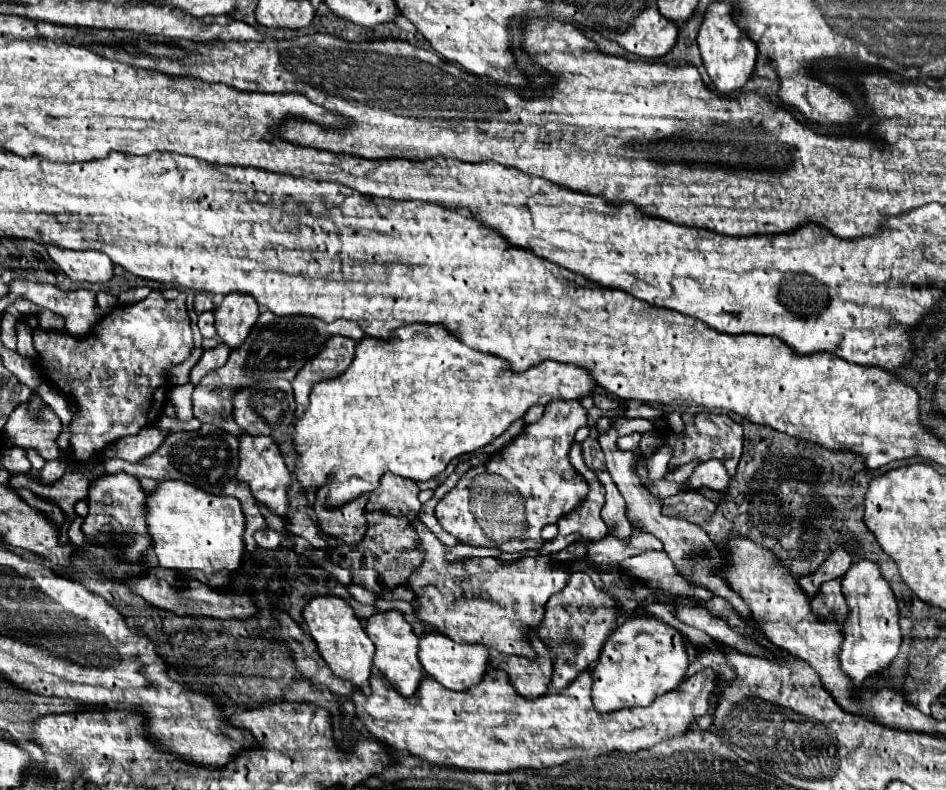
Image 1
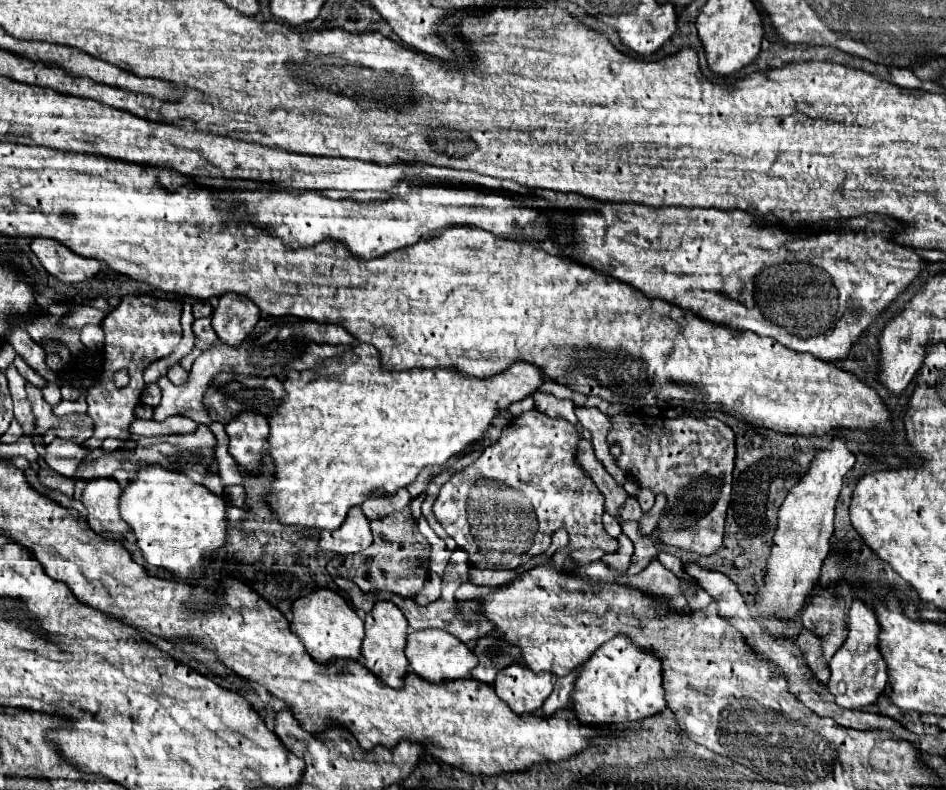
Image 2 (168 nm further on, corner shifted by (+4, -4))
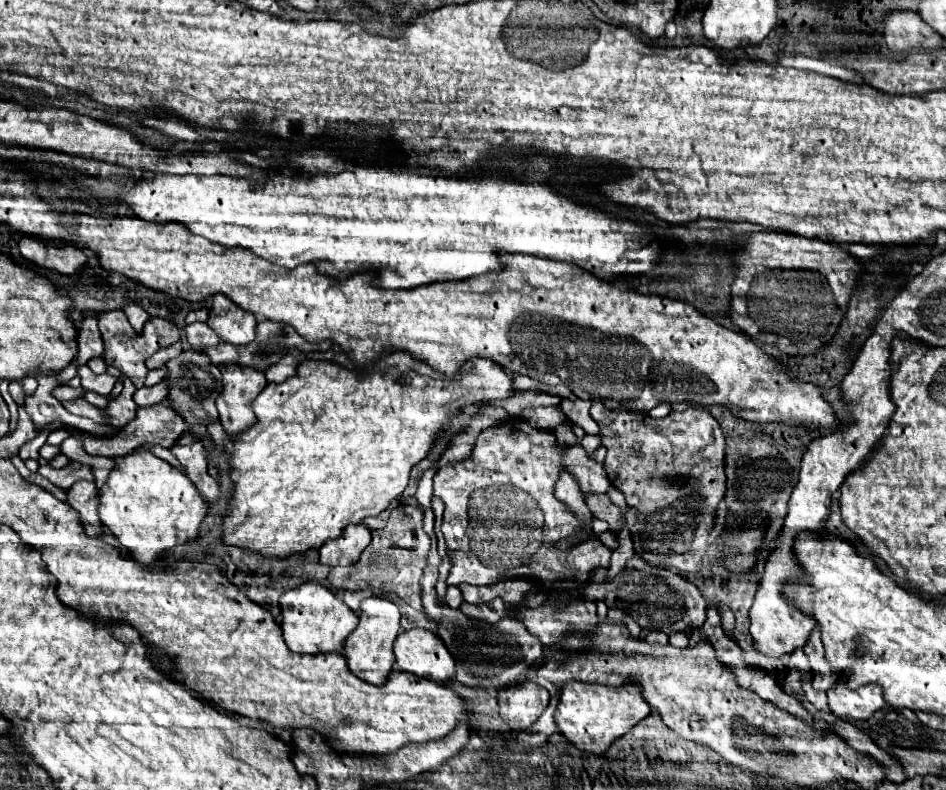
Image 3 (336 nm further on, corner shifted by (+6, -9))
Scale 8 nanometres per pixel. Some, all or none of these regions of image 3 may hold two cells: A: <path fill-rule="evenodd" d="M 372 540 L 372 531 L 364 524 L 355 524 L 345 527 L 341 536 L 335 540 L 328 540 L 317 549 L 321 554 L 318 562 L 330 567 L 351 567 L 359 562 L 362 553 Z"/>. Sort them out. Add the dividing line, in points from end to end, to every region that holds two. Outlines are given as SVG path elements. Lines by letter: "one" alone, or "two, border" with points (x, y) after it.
A: one

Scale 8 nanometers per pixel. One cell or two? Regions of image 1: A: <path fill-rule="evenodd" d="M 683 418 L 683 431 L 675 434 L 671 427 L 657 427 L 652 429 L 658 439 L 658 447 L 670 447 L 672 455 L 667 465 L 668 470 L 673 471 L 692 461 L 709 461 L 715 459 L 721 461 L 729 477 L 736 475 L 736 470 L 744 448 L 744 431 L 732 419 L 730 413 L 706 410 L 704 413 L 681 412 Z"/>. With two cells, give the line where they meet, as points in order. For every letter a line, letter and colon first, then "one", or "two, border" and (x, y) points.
A: one

